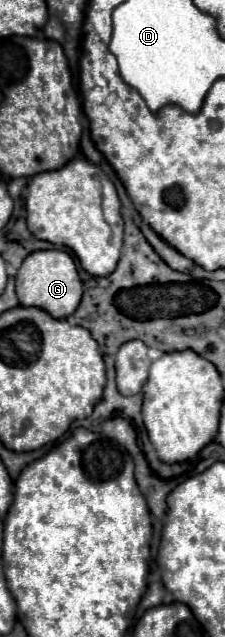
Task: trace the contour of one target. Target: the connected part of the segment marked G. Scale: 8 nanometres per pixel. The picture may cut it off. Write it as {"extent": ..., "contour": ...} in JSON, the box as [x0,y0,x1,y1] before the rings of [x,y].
{"extent":[16,250,82,318],"contour":[[[64,250],[32,252],[18,270],[16,296],[20,300],[20,306],[36,306],[48,312],[52,318],[68,318],[70,314],[74,314],[82,298],[82,282],[70,254]]]}

